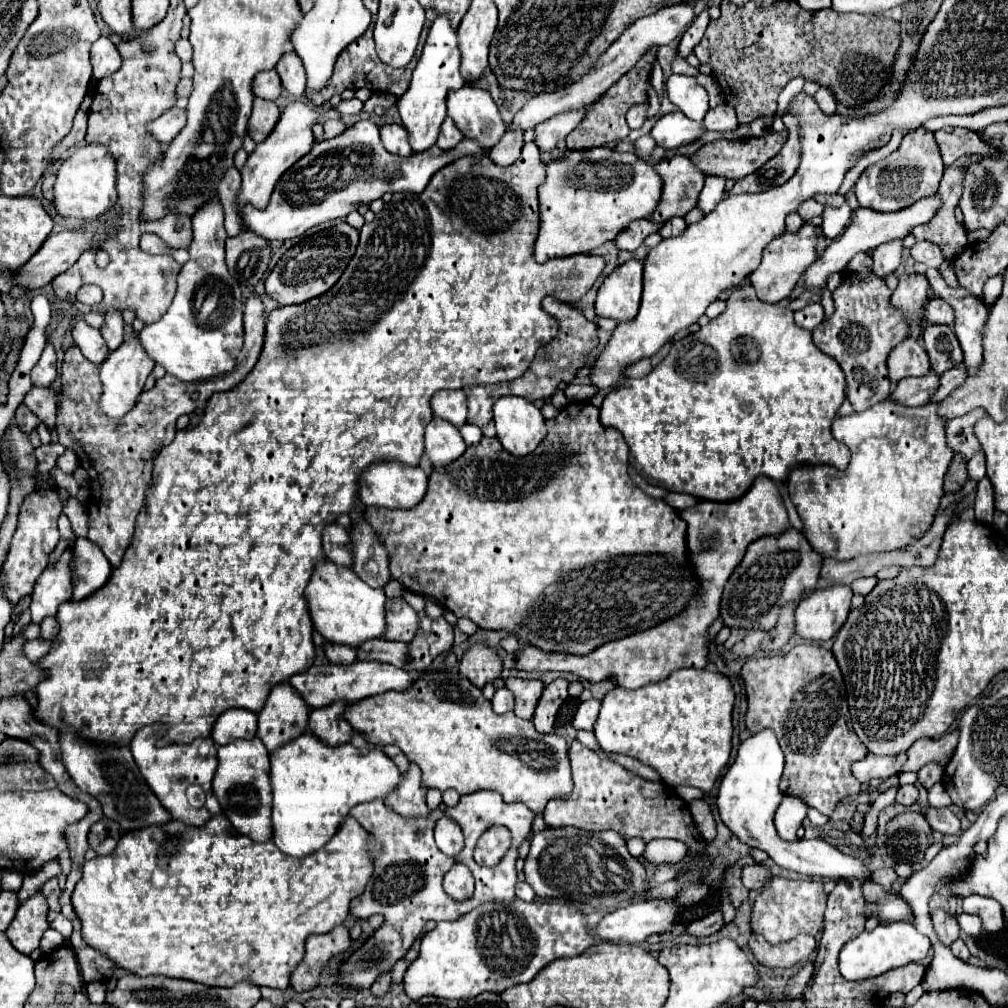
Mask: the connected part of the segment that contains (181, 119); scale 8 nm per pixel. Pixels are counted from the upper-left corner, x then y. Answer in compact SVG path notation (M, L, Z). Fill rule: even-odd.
M170 108L160 118L150 122L150 132L156 136L160 144L166 146L176 138L176 134L180 134L184 126L186 126L186 110Z

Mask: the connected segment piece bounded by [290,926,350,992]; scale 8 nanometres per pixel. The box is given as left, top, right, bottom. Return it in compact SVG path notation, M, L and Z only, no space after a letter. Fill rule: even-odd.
M336 926L332 934L310 936L306 942L304 960L292 968L290 986L296 992L312 990L320 984L320 974L332 960L332 956L346 952L350 948L350 936L344 926Z

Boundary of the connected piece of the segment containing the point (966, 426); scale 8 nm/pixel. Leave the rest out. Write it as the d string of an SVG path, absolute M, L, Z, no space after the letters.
M976 408L972 412L968 412L966 416L954 418L946 424L946 440L948 440L948 448L954 450L954 454L960 454L964 462L968 462L978 450L980 444L974 436L974 424L976 420L980 420L984 414L984 410Z

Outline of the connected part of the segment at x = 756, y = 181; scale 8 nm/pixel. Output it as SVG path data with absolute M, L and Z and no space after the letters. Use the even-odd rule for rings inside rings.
M786 114L784 124L788 126L788 140L784 142L782 150L766 162L756 174L750 174L742 180L734 182L732 194L746 194L746 192L764 192L788 182L796 168L800 166L800 122L796 116Z

